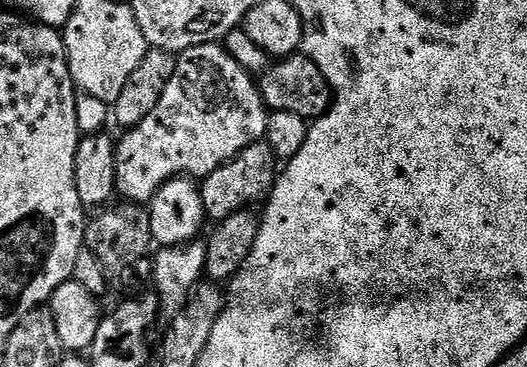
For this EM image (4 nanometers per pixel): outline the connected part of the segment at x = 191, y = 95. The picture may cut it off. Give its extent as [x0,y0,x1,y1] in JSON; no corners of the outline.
[116,42,268,204]

